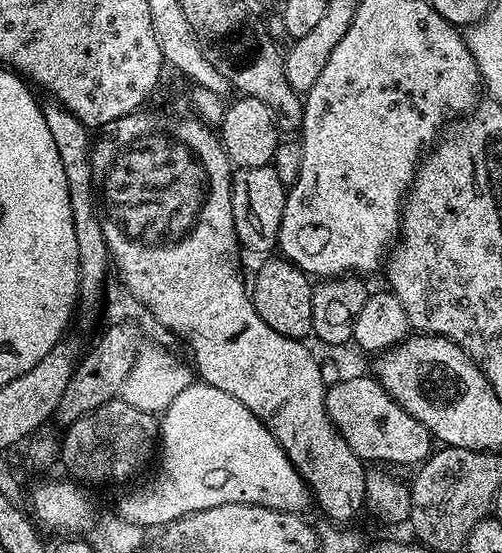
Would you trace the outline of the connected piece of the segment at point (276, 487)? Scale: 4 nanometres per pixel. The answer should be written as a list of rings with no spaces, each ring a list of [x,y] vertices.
[[[202,380],[192,381],[191,386],[185,388],[185,392],[181,392],[181,396],[177,396],[177,400],[173,400],[173,404],[163,411],[154,470],[155,475],[132,494],[125,495],[117,508],[117,514],[125,521],[144,528],[162,528],[178,518],[205,508],[217,508],[221,504],[253,504],[303,514],[306,506],[313,502],[311,487],[297,472],[281,444],[277,444],[273,432],[269,432],[269,428],[265,428],[265,424],[261,424],[261,420],[257,420],[257,416],[253,416],[245,404],[241,404],[241,400]]]

